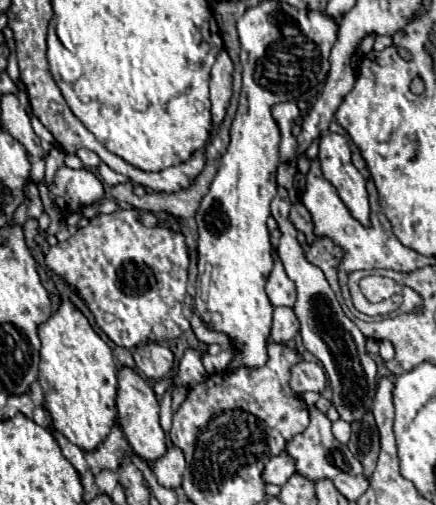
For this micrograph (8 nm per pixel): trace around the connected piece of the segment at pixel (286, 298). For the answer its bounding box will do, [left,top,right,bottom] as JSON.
[267,252,295,308]

